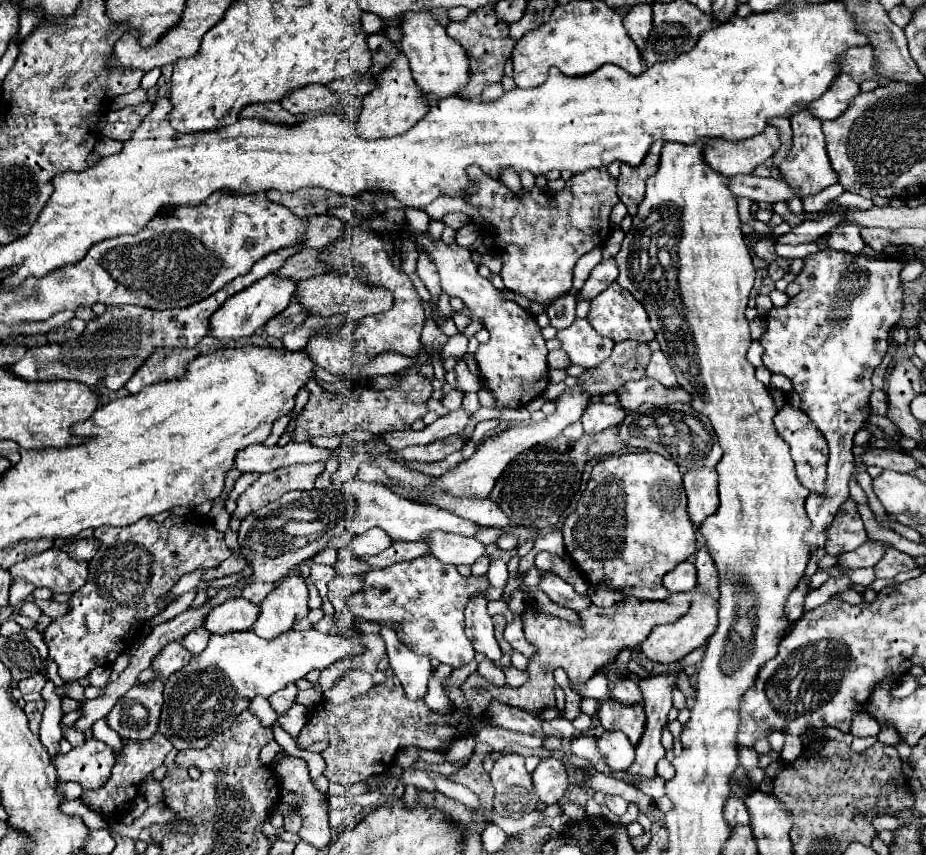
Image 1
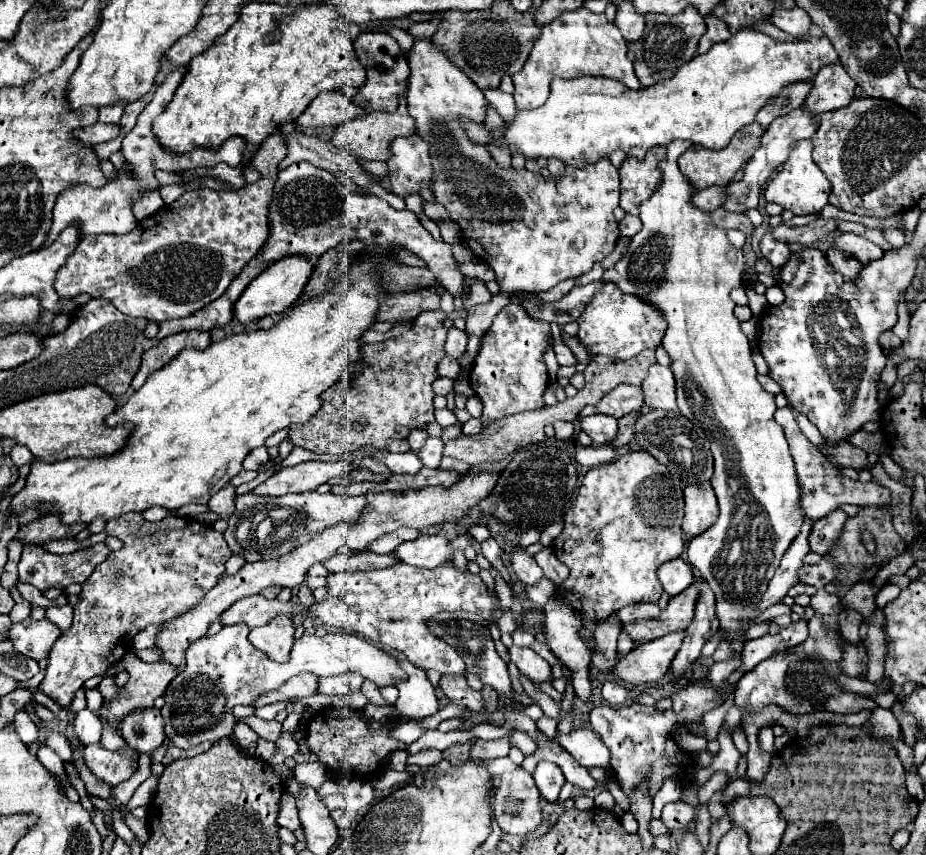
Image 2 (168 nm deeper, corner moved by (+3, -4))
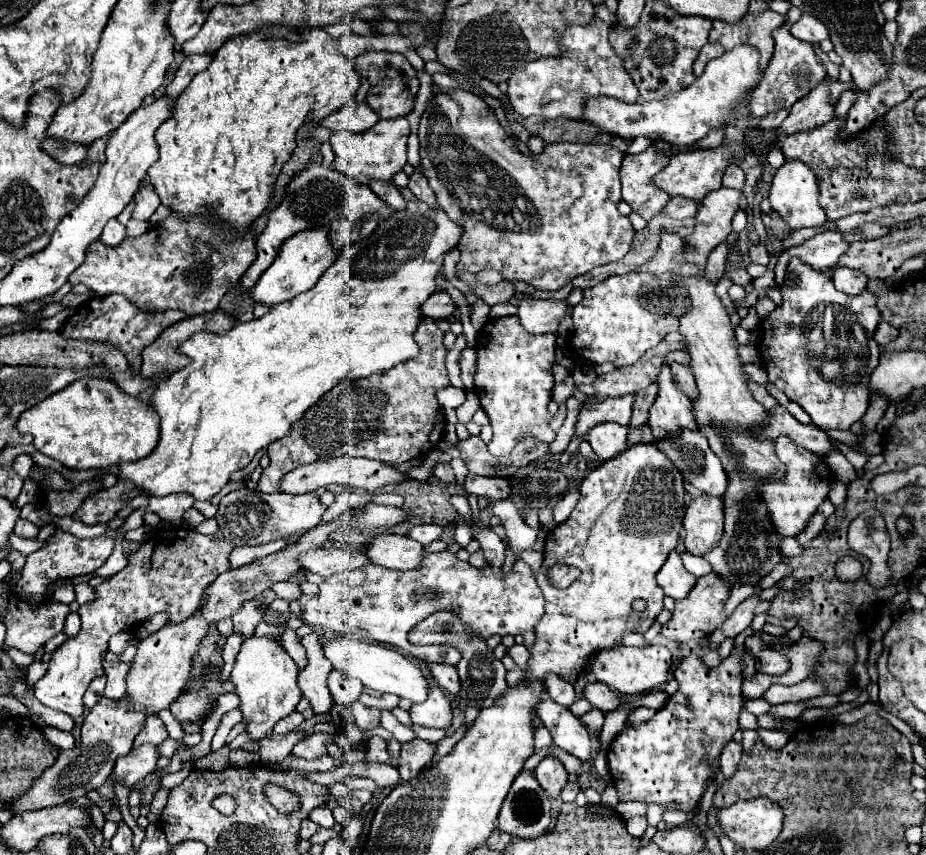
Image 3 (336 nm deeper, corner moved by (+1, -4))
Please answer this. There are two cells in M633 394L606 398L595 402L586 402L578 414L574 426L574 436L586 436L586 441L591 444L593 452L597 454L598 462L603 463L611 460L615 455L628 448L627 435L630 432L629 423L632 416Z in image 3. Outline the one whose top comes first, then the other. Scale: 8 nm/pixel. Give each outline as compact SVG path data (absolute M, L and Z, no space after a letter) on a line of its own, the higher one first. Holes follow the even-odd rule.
M633 394L586 402L578 414L574 426L574 436L586 436L599 424L616 423L629 427L632 416Z
M599 424L586 434L586 441L597 454L598 462L603 463L628 448L629 432L630 428L621 424Z

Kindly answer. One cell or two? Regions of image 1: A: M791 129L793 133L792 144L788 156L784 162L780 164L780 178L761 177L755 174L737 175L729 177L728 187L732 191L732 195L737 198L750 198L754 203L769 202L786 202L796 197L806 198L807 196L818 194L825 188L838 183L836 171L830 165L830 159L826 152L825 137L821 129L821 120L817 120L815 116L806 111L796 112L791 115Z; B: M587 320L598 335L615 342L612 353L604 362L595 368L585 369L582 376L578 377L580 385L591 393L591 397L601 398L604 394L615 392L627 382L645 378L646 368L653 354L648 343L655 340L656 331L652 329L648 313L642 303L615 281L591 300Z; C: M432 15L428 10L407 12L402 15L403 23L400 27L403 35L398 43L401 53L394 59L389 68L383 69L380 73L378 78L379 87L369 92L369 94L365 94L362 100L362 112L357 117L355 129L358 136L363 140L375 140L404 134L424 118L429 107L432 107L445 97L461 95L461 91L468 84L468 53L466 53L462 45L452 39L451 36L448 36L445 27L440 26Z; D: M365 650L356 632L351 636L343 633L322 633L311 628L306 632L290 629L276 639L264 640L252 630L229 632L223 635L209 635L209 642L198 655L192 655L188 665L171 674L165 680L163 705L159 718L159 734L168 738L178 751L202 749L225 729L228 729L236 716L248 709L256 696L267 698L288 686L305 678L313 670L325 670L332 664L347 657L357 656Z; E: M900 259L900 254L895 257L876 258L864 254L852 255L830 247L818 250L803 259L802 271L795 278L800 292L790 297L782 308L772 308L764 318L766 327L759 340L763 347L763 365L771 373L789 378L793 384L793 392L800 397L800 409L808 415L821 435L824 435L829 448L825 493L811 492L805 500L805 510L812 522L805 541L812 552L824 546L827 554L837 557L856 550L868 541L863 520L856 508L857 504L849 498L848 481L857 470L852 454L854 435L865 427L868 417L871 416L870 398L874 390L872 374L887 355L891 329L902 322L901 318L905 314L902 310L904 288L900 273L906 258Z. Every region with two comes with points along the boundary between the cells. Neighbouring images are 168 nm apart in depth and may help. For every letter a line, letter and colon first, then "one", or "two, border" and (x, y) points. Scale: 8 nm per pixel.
A: two, border (780, 177), (797, 191), (797, 195)
B: two, border (615, 343), (628, 339), (647, 343)
C: two, border (401, 53), (407, 57), (410, 73), (419, 94), (429, 106)
D: one
E: two, border (849, 498), (840, 505), (831, 524), (826, 529), (824, 546)

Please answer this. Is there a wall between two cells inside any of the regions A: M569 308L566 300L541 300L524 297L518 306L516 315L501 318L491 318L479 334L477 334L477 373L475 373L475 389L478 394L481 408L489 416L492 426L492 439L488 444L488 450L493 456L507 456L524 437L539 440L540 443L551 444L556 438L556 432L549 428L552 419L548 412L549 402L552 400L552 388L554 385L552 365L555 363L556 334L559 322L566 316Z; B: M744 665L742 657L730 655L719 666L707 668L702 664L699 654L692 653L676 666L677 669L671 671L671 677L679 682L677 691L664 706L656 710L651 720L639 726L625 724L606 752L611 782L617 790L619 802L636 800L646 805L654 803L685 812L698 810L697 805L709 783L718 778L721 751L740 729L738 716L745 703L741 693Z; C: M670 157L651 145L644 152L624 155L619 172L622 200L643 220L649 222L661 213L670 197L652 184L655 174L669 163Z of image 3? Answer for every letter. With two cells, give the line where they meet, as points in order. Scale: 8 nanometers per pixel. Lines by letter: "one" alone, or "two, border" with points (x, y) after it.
A: two, border (516, 314), (520, 325), (531, 334), (547, 332), (555, 334)
B: one
C: one

